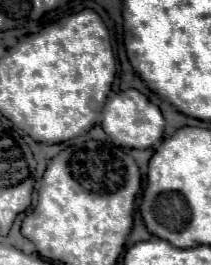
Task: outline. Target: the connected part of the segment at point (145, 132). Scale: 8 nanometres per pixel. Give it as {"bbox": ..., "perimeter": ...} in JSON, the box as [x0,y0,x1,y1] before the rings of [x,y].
{"bbox":[101,90,163,150],"perimeter":[[[125,90],[125,92],[117,92],[115,98],[109,98],[105,108],[103,108],[103,122],[101,122],[105,134],[123,148],[137,148],[137,150],[145,150],[151,146],[157,146],[163,140],[163,114],[161,110],[149,102],[141,92],[137,90]]]}

